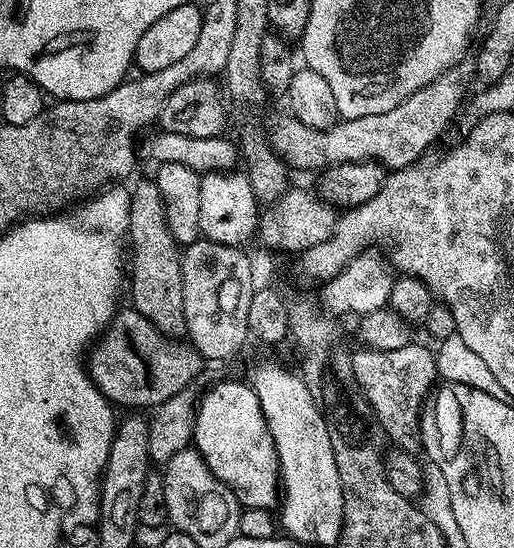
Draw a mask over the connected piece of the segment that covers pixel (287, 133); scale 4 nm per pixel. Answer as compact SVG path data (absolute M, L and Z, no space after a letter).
M464 61L429 81L429 85L417 89L417 93L405 97L405 101L389 109L389 113L373 113L369 117L343 119L325 129L310 128L294 117L279 119L275 123L274 142L284 160L292 168L300 167L303 171L309 170L310 167L326 169L334 167L337 163L368 161L383 162L389 169L407 167L428 154L434 148L431 146L446 133L447 126L454 121L455 114L459 111L459 106L462 103L464 106L468 98L467 86L471 83L471 75L473 79L476 71L474 62Z

